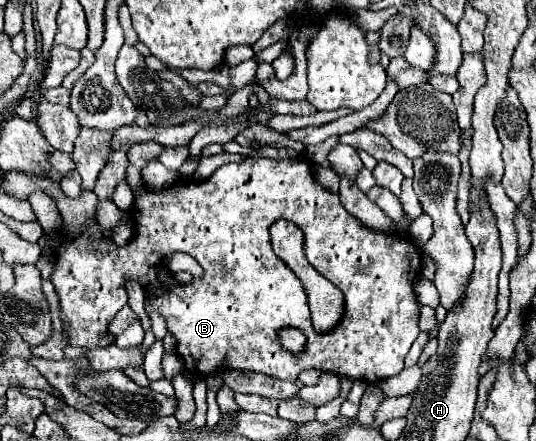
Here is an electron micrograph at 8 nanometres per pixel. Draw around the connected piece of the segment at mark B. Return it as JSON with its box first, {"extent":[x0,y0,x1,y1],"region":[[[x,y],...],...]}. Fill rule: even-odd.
{"extent":[51,159,421,383],"region":[[[243,159],[241,163],[229,163],[229,165],[223,165],[219,167],[209,179],[205,181],[197,181],[197,179],[185,179],[185,177],[179,177],[173,185],[165,187],[165,189],[149,189],[143,181],[141,185],[137,187],[137,193],[135,193],[135,203],[133,203],[133,223],[135,223],[135,235],[133,239],[123,245],[123,247],[117,247],[113,241],[109,241],[99,223],[95,219],[87,221],[87,227],[79,233],[79,235],[65,235],[63,241],[59,243],[59,247],[55,249],[55,269],[51,273],[51,283],[55,287],[55,293],[59,295],[59,307],[61,307],[61,317],[63,317],[63,333],[67,335],[69,339],[69,345],[71,347],[81,347],[81,349],[97,349],[97,347],[109,347],[113,343],[113,335],[109,333],[109,323],[113,321],[113,317],[117,315],[117,311],[127,305],[127,291],[125,291],[125,283],[127,281],[137,281],[145,293],[147,293],[147,303],[151,307],[151,311],[157,311],[159,315],[165,317],[167,321],[167,331],[177,339],[177,355],[183,359],[185,363],[185,369],[187,373],[195,375],[195,377],[209,377],[221,369],[237,369],[237,371],[255,371],[255,373],[265,373],[265,375],[271,375],[271,377],[277,377],[277,379],[283,379],[283,381],[295,381],[297,375],[305,369],[317,369],[317,371],[333,371],[335,375],[341,375],[341,377],[351,377],[351,379],[363,379],[367,383],[377,383],[381,379],[387,379],[387,377],[393,377],[397,375],[401,369],[403,369],[403,359],[407,355],[407,351],[411,349],[413,341],[417,339],[419,335],[419,305],[417,305],[417,299],[415,299],[415,293],[413,293],[413,285],[415,281],[419,279],[421,275],[421,255],[415,247],[415,243],[411,241],[411,237],[403,237],[401,233],[391,233],[391,237],[387,233],[381,233],[381,231],[375,231],[375,229],[369,229],[365,227],[359,219],[355,219],[353,215],[349,215],[345,211],[345,207],[341,205],[339,201],[339,195],[333,193],[333,191],[327,191],[325,187],[321,187],[317,183],[317,179],[313,177],[313,171],[311,171],[311,163],[305,161],[305,159]],[[277,219],[287,219],[291,223],[295,223],[305,239],[303,239],[303,251],[305,251],[305,257],[307,261],[325,277],[329,279],[333,285],[337,285],[343,295],[345,295],[345,313],[341,317],[341,323],[337,323],[331,331],[327,333],[317,333],[311,325],[311,311],[309,311],[309,305],[307,305],[307,293],[299,281],[299,277],[273,253],[271,249],[271,239],[269,239],[269,227],[277,221]],[[173,253],[189,253],[197,259],[197,263],[203,267],[205,275],[203,279],[195,279],[191,283],[181,283],[173,277],[173,273],[165,267],[165,261],[169,255]],[[287,327],[295,327],[299,331],[305,333],[305,347],[303,347],[303,353],[299,355],[299,359],[291,359],[291,351],[283,349],[279,345],[279,329],[287,329]]]}

